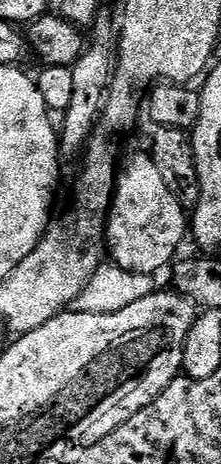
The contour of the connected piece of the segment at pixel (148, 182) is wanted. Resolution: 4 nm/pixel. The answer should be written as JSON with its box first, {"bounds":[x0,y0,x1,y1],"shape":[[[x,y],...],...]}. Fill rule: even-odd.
{"bounds":[106,154,190,276],"shape":[[[151,154],[136,155],[116,176],[116,191],[106,224],[106,251],[112,254],[111,262],[117,267],[155,276],[168,262],[177,258],[176,250],[189,234],[190,219],[186,209],[170,193],[170,185],[158,173]],[[173,258],[173,259],[172,259]],[[172,259],[172,260],[171,260]]]}

